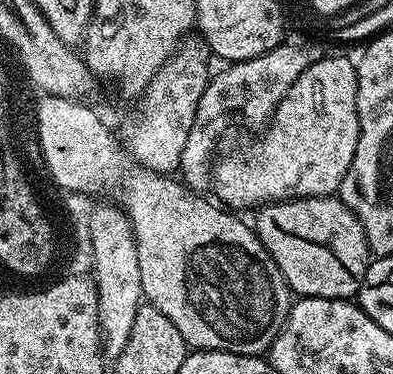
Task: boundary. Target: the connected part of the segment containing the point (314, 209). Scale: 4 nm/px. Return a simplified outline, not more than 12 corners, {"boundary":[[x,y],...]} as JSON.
{"boundary":[[334,195],[265,204],[255,233],[296,297],[358,297],[369,249]]}

